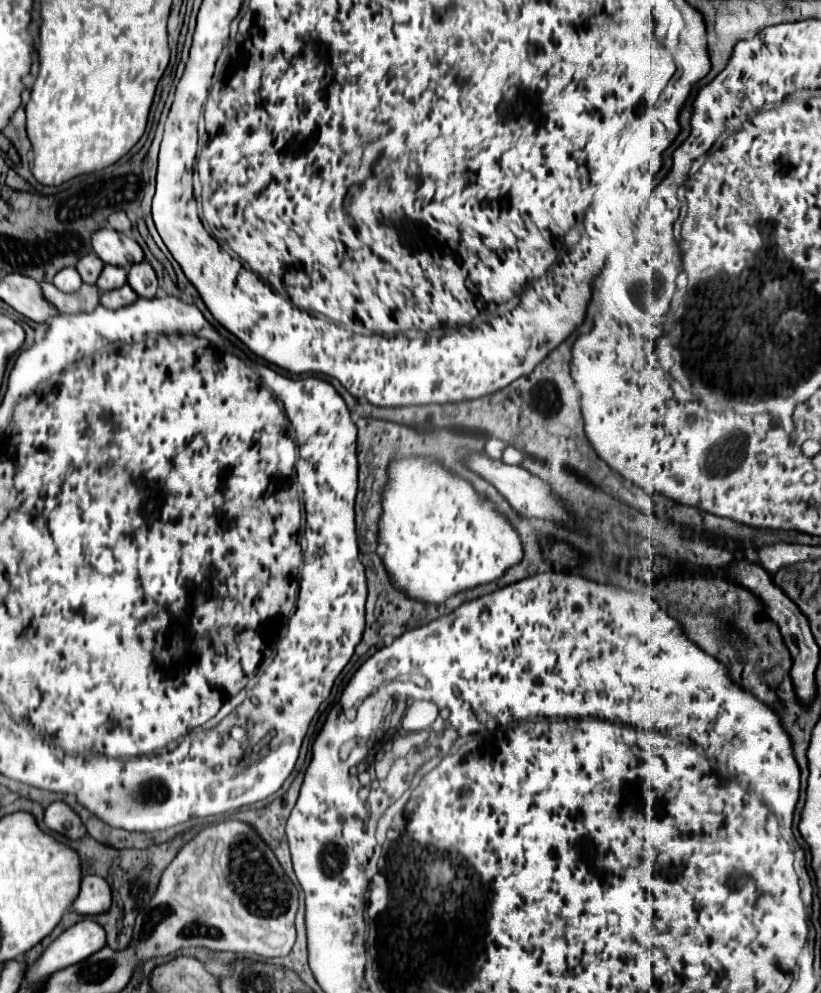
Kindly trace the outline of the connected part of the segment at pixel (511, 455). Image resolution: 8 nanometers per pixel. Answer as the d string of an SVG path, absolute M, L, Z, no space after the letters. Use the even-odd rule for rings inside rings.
M509 446L503 452L502 461L506 464L520 466L523 460L527 457L528 455L524 452L521 452L519 450L516 450L516 448Z

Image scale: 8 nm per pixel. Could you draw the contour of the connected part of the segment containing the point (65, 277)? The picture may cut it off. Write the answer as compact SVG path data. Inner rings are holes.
M64 268L62 272L58 272L58 276L54 276L52 284L62 292L76 292L82 286L82 280L76 268Z

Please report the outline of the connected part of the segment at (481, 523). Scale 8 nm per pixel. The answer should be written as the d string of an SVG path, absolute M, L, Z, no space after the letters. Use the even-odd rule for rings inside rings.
M404 458L390 462L388 484L382 494L382 508L380 542L388 546L388 550L382 554L382 562L392 578L392 584L404 590L410 598L428 604L442 604L460 590L500 578L524 556L518 532L496 510L496 506L480 496L470 482L444 470L434 458Z

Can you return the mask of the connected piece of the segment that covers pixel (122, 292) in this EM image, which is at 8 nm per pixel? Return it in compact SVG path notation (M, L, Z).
M124 284L122 288L118 290L110 290L110 292L102 292L100 294L100 304L104 308L110 308L110 310L118 310L118 308L124 308L124 306L130 306L134 300L136 300L136 292Z

